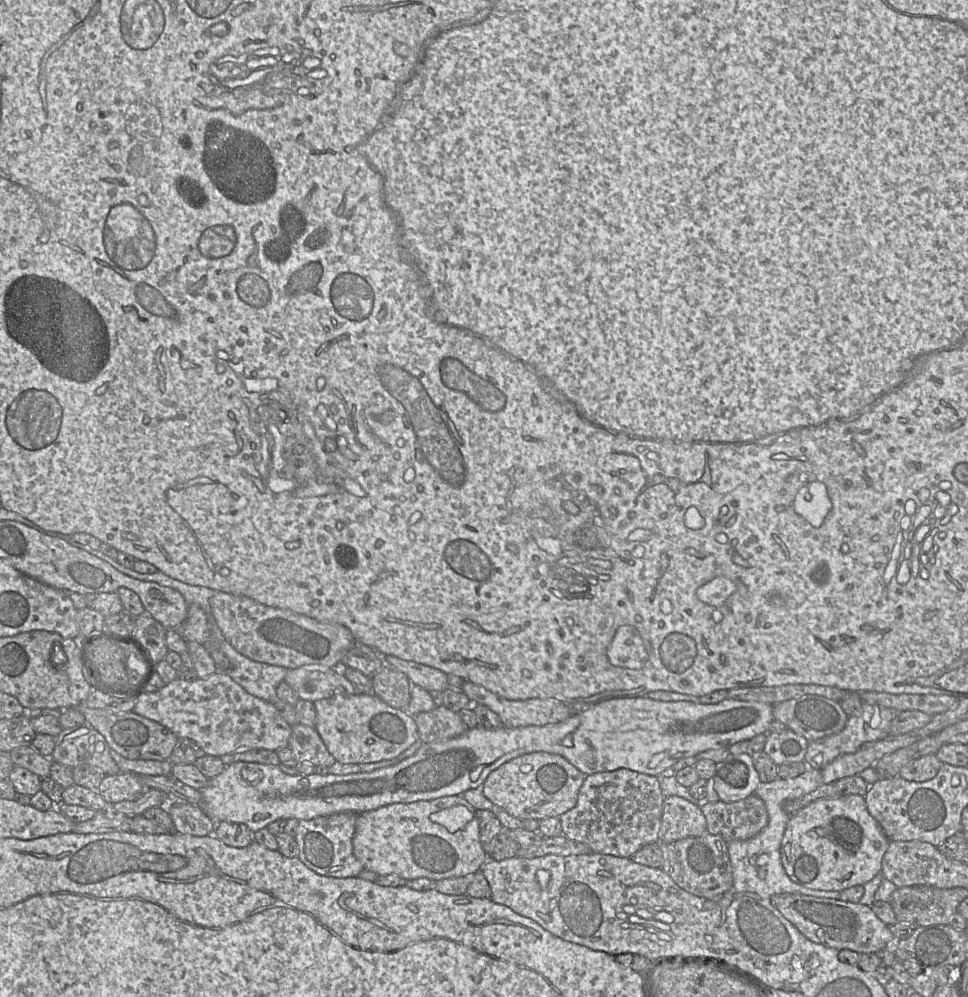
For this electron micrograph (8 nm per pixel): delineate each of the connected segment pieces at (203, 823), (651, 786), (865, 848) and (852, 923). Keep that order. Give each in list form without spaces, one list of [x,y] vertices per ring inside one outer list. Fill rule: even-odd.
[[[176,802],[169,815],[173,821],[174,831],[192,836],[207,836],[214,830],[213,822],[197,806],[188,802]]]
[[[624,768],[587,775],[579,790],[577,804],[559,816],[562,835],[587,845],[594,853],[630,858],[643,846],[659,842],[664,798],[657,776]]]
[[[846,795],[833,799],[819,799],[790,816],[780,853],[785,872],[796,884],[811,889],[841,892],[856,885],[864,886],[881,873],[882,859],[890,840],[868,812],[865,797]]]
[[[798,893],[774,895],[772,904],[809,940],[837,950],[849,949],[859,954],[881,953],[895,941],[889,926],[868,905]]]

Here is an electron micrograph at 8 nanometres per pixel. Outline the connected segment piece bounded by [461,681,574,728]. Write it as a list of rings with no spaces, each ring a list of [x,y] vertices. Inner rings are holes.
[[[470,681],[463,683],[461,691],[467,695],[472,704],[485,705],[496,713],[501,726],[506,728],[556,724],[574,713],[572,705],[556,699],[507,700]]]

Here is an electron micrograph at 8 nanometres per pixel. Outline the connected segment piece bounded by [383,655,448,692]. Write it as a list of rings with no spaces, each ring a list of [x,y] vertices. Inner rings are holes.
[[[393,655],[383,656],[383,664],[405,674],[412,684],[427,691],[443,692],[448,687],[447,674],[430,666],[400,659]]]

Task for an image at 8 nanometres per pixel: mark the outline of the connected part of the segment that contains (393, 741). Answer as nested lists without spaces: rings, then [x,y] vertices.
[[[373,694],[335,695],[313,702],[316,708],[315,729],[330,754],[343,764],[379,762],[398,757],[419,739],[414,718],[396,709]]]

